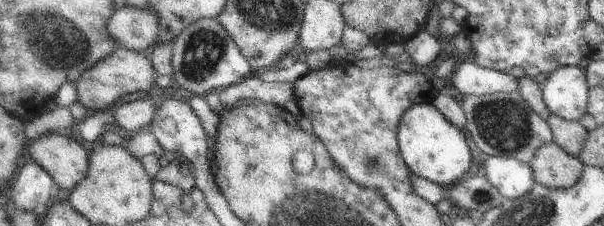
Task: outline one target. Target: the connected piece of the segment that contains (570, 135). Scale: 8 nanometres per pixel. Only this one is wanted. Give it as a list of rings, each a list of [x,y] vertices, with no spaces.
[[[554,114],[550,115],[547,123],[554,143],[568,155],[579,158],[587,142],[587,129],[577,121],[566,121]]]

